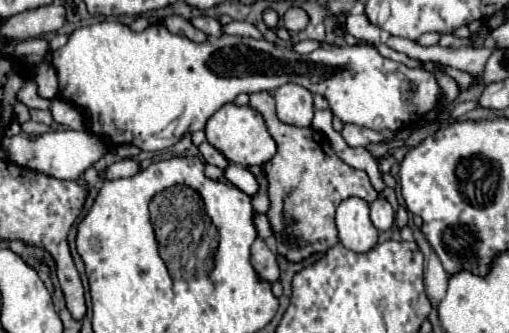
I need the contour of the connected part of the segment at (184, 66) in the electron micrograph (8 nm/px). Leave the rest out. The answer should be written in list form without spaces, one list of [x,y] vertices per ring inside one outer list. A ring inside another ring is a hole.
[[[97,22],[91,26],[77,28],[67,44],[53,52],[51,64],[59,78],[59,96],[67,102],[77,104],[89,112],[91,132],[97,136],[107,136],[111,144],[133,144],[141,150],[163,150],[167,148],[167,138],[157,138],[157,134],[167,128],[173,120],[193,114],[195,108],[195,130],[201,130],[209,116],[221,106],[235,100],[237,94],[253,94],[261,90],[275,90],[287,82],[295,82],[307,88],[311,94],[321,94],[327,98],[331,112],[339,116],[345,124],[355,124],[371,130],[401,130],[403,124],[409,126],[417,122],[423,114],[435,108],[439,102],[439,84],[429,70],[407,68],[405,64],[383,58],[373,46],[341,46],[341,48],[319,48],[311,54],[297,54],[291,48],[277,48],[265,40],[227,36],[209,38],[207,42],[191,42],[185,36],[171,34],[163,24],[151,24],[143,32],[133,32],[121,22]]]

